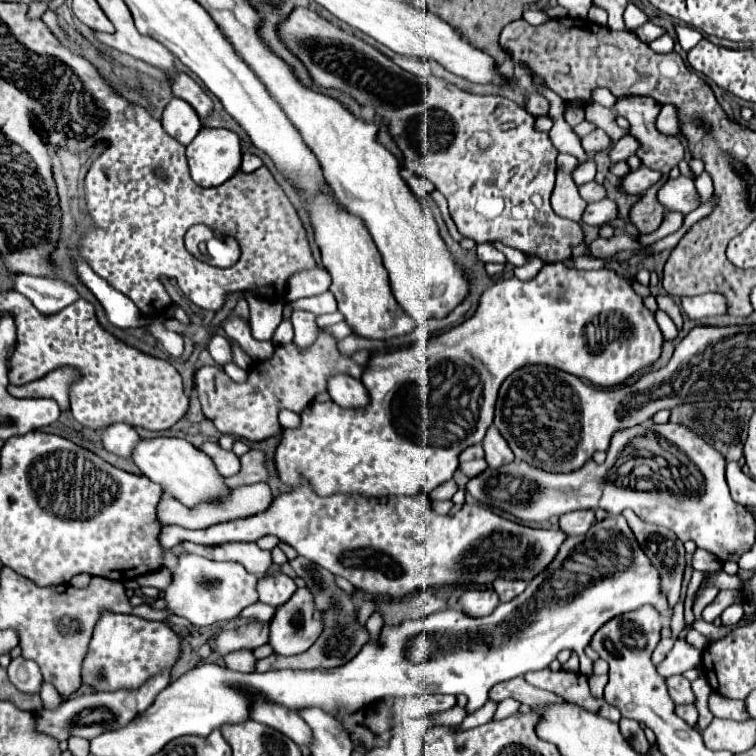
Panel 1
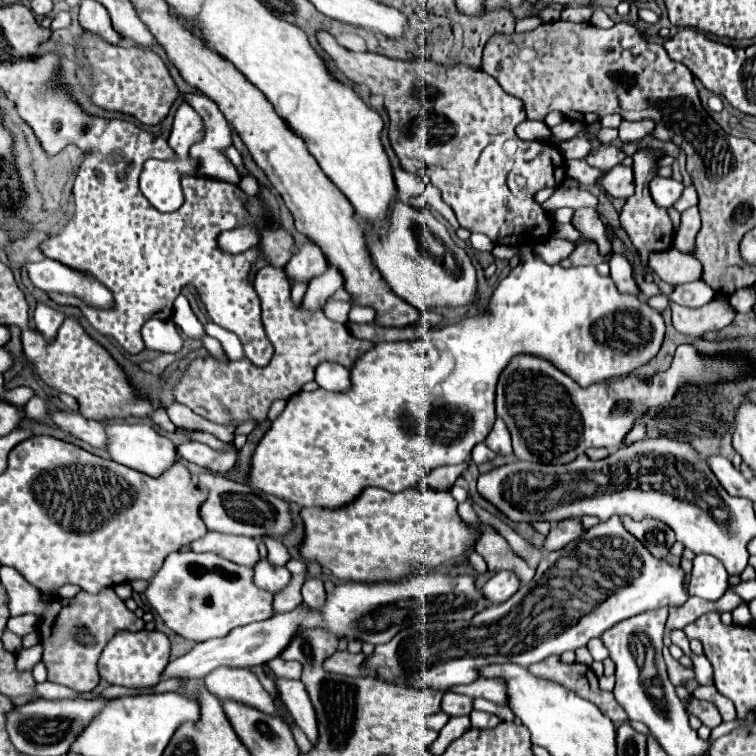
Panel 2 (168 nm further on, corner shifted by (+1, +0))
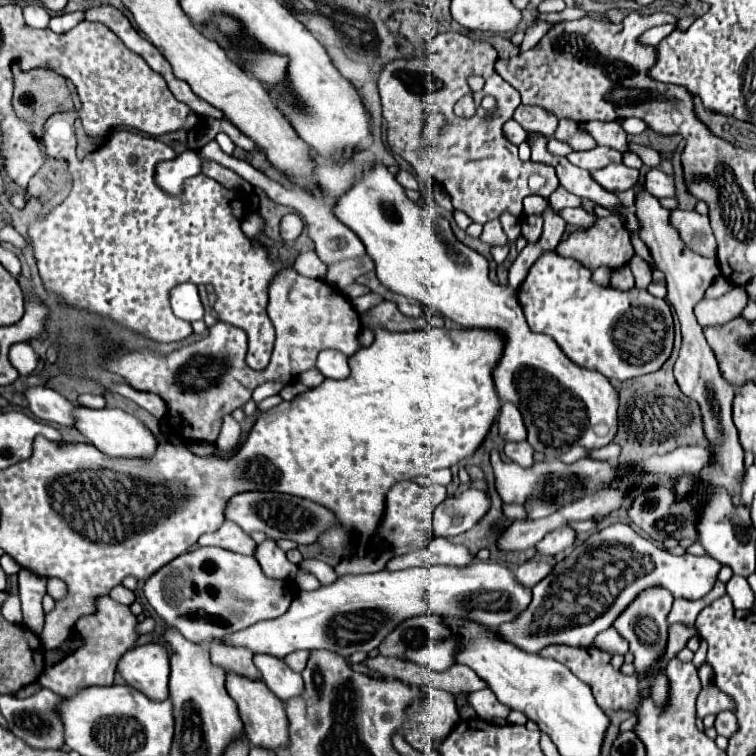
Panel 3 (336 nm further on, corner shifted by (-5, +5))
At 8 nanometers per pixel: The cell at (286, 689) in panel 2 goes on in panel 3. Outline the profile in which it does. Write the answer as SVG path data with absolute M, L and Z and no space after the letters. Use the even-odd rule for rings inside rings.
M256 653L254 655L254 665L260 671L264 683L270 687L270 691L280 697L282 701L292 699L296 695L302 693L302 677L300 673L292 671L284 659L280 657L270 657L270 655L262 655Z

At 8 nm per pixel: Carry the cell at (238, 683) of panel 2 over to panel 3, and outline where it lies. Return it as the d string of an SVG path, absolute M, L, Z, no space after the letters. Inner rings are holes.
M212 639L210 657L212 663L220 665L224 671L234 671L250 679L260 679L260 673L252 663L252 653L246 647L234 647L234 645L226 645L222 639Z

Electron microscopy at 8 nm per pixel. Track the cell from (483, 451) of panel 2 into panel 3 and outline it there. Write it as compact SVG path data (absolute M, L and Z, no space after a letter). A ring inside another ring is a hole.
M520 441L520 443L506 443L504 447L506 457L510 457L514 463L522 465L524 469L528 469L530 465L534 465L534 449L530 447L528 441Z

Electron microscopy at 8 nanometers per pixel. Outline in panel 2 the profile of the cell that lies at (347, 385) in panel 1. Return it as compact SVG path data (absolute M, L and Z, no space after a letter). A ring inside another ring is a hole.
M324 362L316 368L316 382L320 384L320 388L330 392L346 392L352 384L350 370L334 362Z

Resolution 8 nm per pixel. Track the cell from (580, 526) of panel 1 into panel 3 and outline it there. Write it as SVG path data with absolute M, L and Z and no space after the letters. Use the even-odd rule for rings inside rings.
M564 525L562 529L554 529L554 533L548 533L538 545L536 551L546 555L546 557L554 557L558 553L562 553L566 547L572 547L576 537L576 531L570 529L568 525Z

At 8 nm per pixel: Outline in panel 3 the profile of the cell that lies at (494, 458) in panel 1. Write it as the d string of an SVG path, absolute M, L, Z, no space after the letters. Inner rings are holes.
M502 403L498 427L500 427L500 435L504 441L526 439L526 427L524 427L522 415L518 413L518 407L514 403Z

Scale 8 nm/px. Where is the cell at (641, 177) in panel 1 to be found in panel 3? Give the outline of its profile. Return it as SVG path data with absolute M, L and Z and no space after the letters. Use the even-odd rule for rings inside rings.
M612 163L604 169L598 169L592 173L594 181L598 181L606 191L618 193L618 191L626 191L630 187L634 187L638 183L640 171L638 169L630 169L622 163Z

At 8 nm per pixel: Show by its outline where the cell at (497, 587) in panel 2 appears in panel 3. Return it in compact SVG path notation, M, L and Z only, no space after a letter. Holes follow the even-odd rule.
M528 561L524 565L518 567L516 571L516 579L524 585L524 587L534 587L538 581L542 581L554 565L550 565L548 561Z

